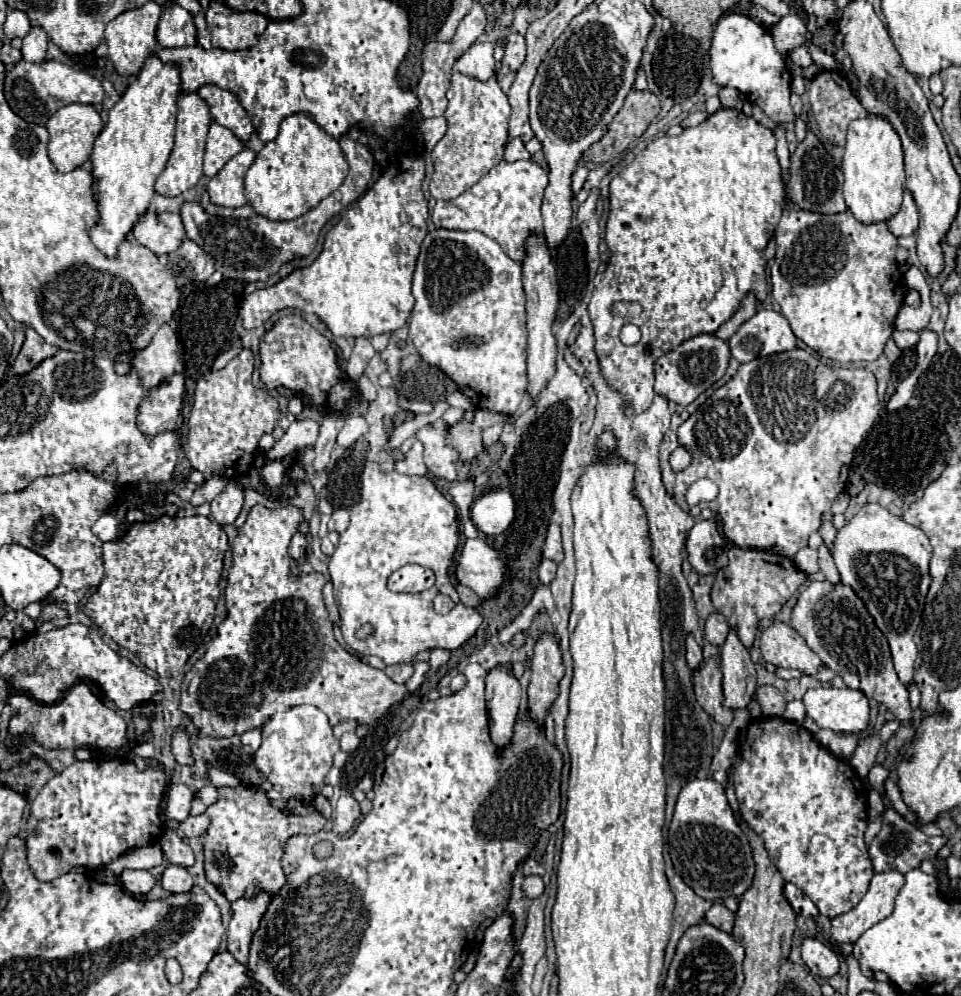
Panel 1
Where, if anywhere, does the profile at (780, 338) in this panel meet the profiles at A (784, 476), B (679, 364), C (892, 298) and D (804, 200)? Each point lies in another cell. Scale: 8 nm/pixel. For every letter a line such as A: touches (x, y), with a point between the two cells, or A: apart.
A: touches (769, 355)
B: touches (729, 348)
C: touches (789, 326)
D: apart

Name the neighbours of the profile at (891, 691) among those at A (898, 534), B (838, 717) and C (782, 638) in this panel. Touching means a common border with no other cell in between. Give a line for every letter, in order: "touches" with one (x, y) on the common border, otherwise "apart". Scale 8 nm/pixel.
A: touches (878, 628)
B: touches (859, 691)
C: touches (807, 644)

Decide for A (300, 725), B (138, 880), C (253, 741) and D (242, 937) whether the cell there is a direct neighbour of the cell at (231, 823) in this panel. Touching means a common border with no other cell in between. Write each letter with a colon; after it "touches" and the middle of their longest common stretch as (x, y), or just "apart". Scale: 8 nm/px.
A: touches (271, 802)
B: apart
C: apart
D: touches (252, 898)

